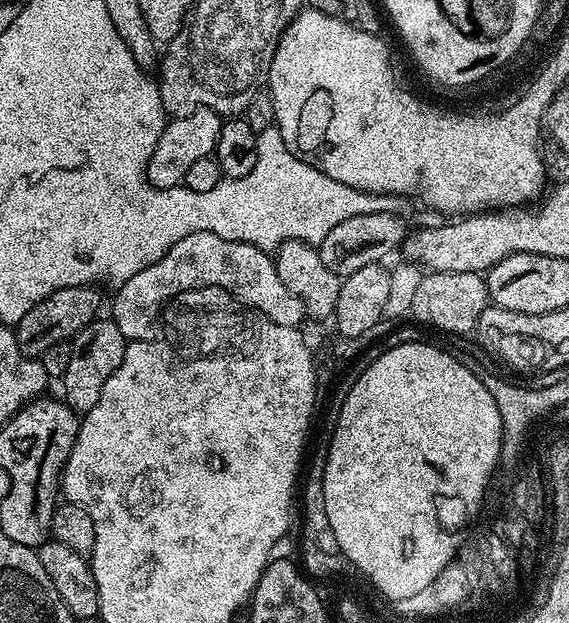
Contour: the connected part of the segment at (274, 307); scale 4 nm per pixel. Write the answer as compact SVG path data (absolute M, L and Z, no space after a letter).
M213 232L186 234L184 238L177 240L177 244L173 244L173 248L169 248L169 252L165 252L165 256L161 256L161 260L157 260L157 264L149 264L149 268L141 268L137 276L129 276L129 280L125 280L125 284L121 284L114 291L115 299L111 302L109 317L117 324L117 328L121 328L121 336L125 336L128 342L141 342L152 337L151 329L154 328L163 305L170 298L172 301L185 292L200 290L206 286L219 286L222 290L236 295L243 305L259 311L269 320L273 320L273 324L299 328L302 327L302 322L305 322L301 300L297 300L297 296L293 296L293 292L289 292L289 288L281 284L281 276L277 276L275 259L268 251L248 242L225 240Z

